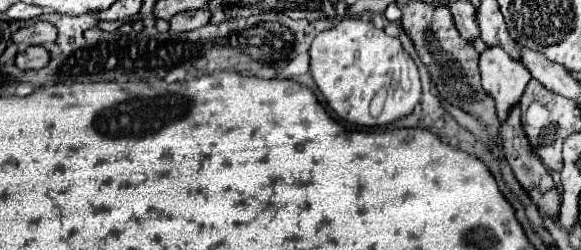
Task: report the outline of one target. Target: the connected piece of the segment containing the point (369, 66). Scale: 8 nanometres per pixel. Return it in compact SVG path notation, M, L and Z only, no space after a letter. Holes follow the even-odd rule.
M343 18L337 26L315 36L309 54L315 84L323 92L327 104L347 122L359 126L383 127L401 116L411 114L421 98L419 72L415 62L403 50L397 38L387 36L383 30L377 30L371 22ZM379 90L385 90L387 98L383 112L373 118L369 114L369 102Z

